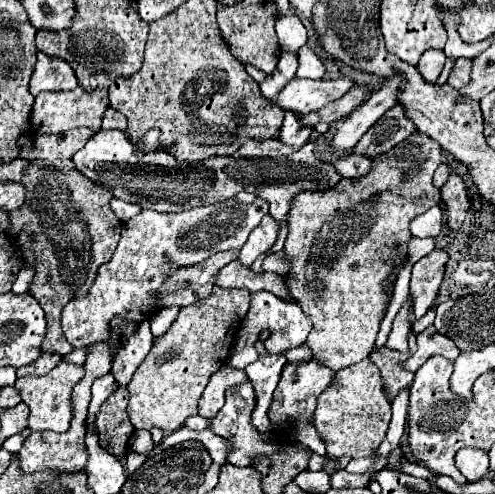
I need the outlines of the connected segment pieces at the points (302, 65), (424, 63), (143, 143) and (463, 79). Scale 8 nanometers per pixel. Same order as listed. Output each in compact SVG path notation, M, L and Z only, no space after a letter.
M302 47L298 51L298 71L296 71L296 77L304 79L322 79L324 75L324 65L322 61L316 57L316 53L310 49L310 47Z
M428 49L428 51L422 53L422 57L420 57L420 61L418 61L416 67L424 75L426 81L436 83L438 75L440 75L440 71L444 67L444 61L446 61L444 51L440 51L440 49Z
M150 129L140 141L136 141L134 143L134 147L136 149L140 149L140 151L156 151L156 149L160 149L160 129Z
M464 57L456 59L456 63L454 63L452 71L450 71L448 83L450 83L452 87L456 87L456 89L466 87L466 85L470 83L470 71L472 71L472 63L474 63L474 59L464 59Z

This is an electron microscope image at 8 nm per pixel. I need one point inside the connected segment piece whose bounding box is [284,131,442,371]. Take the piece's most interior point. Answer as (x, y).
(343, 245)

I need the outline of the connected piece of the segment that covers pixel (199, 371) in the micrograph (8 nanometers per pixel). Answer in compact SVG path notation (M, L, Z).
M216 285L210 297L180 309L180 315L174 321L174 325L168 329L166 335L154 339L150 353L140 363L132 381L128 383L128 393L130 393L128 415L130 415L134 429L158 427L162 431L176 431L180 425L184 425L184 421L190 415L198 413L198 401L202 397L202 391L208 385L208 379L218 369L222 369L224 363L228 361L232 345L234 345L234 337L240 329L240 323L244 321L244 317L248 313L248 307L250 307L250 291L248 289L240 289L240 287L224 289L224 287Z

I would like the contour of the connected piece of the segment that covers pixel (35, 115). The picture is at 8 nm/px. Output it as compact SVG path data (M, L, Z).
M76 87L72 91L60 91L60 93L40 93L34 99L32 107L32 129L36 135L56 135L78 127L88 127L92 131L100 131L102 127L102 115L108 109L108 91L92 91L86 93L82 87Z

